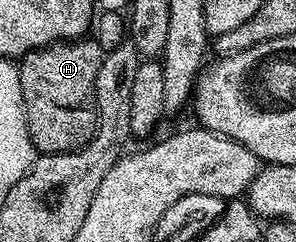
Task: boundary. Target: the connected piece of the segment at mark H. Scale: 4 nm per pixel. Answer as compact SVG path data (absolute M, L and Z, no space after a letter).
M81 37L71 41L52 43L36 51L28 51L19 60L20 84L24 98L24 116L28 118L28 132L37 152L58 154L83 147L96 131L95 78L101 59L106 52L94 37Z

